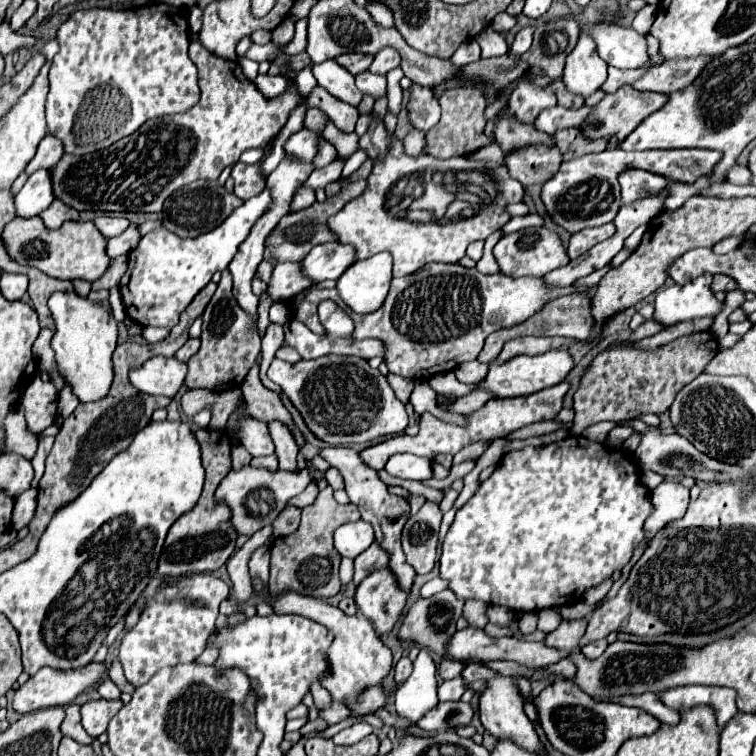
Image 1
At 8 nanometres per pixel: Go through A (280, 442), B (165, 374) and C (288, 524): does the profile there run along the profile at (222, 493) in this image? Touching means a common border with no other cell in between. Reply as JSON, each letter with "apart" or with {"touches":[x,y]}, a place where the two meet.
{"A":{"touches":[287,470]},"B":"apart","C":{"touches":[279,514]}}

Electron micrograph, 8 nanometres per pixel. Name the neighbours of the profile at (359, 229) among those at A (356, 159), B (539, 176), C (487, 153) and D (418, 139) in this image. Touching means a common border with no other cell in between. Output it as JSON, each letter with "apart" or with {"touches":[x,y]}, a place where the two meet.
{"A":{"touches":[365,151]},"B":{"touches":[513,177]},"C":{"touches":[484,162]},"D":{"touches":[405,150]}}

